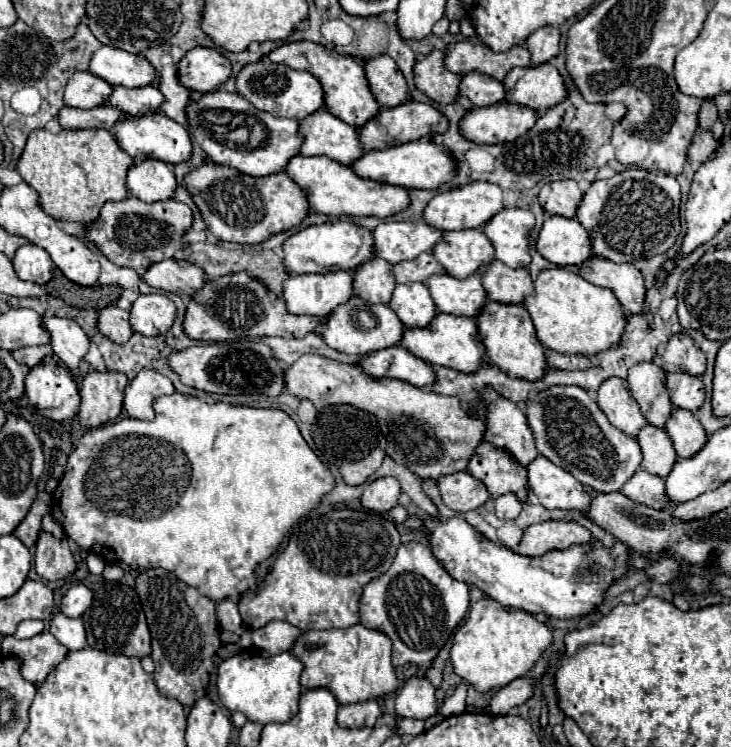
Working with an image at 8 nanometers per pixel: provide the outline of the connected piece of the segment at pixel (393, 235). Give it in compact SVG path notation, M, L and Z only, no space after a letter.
M383 223L373 231L377 257L389 263L411 261L421 253L431 253L443 239L443 231L427 223Z

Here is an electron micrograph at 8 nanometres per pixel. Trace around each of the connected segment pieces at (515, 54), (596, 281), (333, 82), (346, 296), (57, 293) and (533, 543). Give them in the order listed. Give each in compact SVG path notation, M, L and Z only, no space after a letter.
M461 41L449 45L445 67L457 75L479 71L497 81L503 81L511 69L531 67L531 53L525 47L513 47L507 53L493 53L481 43Z
M593 257L579 267L583 279L593 285L607 287L615 293L627 313L645 313L645 281L633 263L613 263L603 257Z
M297 41L297 43L287 43L275 51L271 51L267 55L273 63L283 63L291 69L297 69L297 71L307 71L311 73L313 77L319 79L319 83L323 85L323 91L325 91L325 105L327 109L339 117L341 121L345 121L347 125L351 127L363 127L365 123L369 123L371 119L375 119L379 115L379 111L383 109L375 95L371 93L369 89L369 83L367 83L367 77L365 77L365 67L363 67L363 61L357 59L357 57L351 57L351 55L339 55L337 51L333 49L327 49L323 45L317 45L317 43L311 43L311 41Z
M333 271L323 275L291 275L283 283L283 297L287 309L295 315L327 317L335 307L347 303L353 297L353 277L347 271Z
M59 269L53 271L53 277L45 285L45 291L51 297L63 299L71 307L95 309L95 311L101 311L101 309L113 305L121 295L121 287L117 287L117 285L93 285L93 287L77 285L73 281L69 281Z
M543 521L527 527L517 553L541 557L553 549L569 549L571 545L587 545L593 541L591 531L575 521Z

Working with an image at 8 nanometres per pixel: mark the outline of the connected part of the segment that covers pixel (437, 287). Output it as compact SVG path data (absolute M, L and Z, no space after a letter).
M433 275L427 283L431 297L441 313L459 317L479 317L487 305L487 293L479 275L455 279L451 275Z

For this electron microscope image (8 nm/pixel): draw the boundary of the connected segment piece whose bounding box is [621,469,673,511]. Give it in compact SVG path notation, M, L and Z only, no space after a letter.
M639 469L637 475L633 475L633 479L629 479L629 483L625 483L621 493L625 497L629 497L631 501L647 505L657 511L673 507L671 499L665 493L665 481L657 475L649 475L645 469Z

